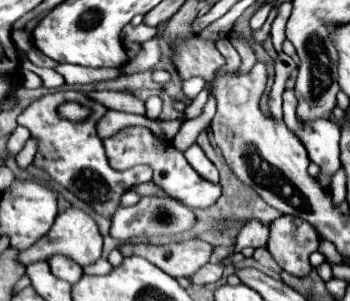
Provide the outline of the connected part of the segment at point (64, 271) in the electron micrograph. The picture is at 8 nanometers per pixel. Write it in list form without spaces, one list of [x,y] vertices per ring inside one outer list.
[[[54,255],[48,259],[48,265],[52,269],[52,273],[62,279],[62,281],[68,281],[68,283],[76,283],[80,277],[82,277],[82,267],[78,263],[74,263],[72,259],[68,257],[62,257],[62,255]]]

